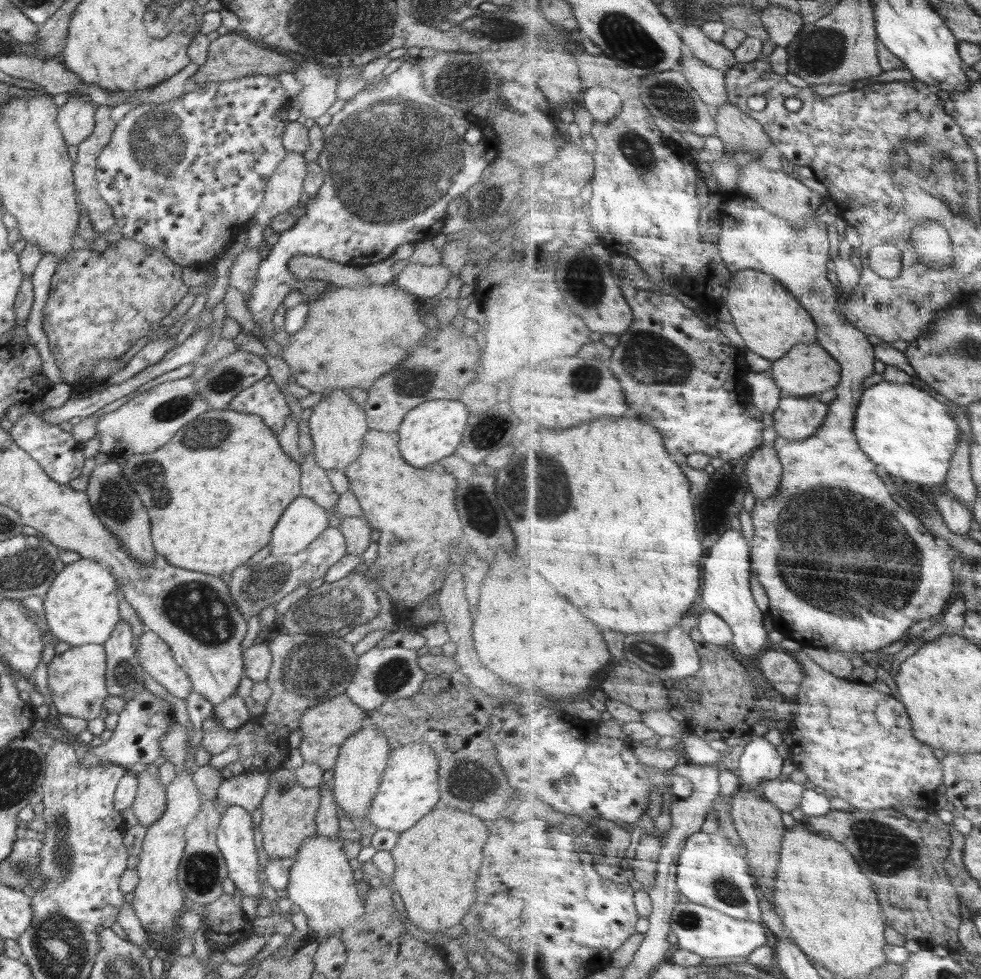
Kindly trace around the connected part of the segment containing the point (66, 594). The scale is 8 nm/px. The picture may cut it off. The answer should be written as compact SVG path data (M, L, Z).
M88 559L71 562L56 575L43 600L52 635L70 646L104 645L120 622L117 581L101 563Z

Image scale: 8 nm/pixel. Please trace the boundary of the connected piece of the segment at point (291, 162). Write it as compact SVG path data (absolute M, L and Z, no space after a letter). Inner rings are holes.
M287 152L278 164L264 189L264 197L253 219L263 228L270 224L278 214L288 213L298 206L302 194L307 164L298 152Z

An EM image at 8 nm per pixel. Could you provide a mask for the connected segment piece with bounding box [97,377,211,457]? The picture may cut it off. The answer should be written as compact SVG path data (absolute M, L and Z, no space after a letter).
M190 377L166 381L138 393L117 410L100 416L97 425L100 451L109 456L129 457L131 454L154 452L164 446L184 425L211 409L196 392L195 382Z

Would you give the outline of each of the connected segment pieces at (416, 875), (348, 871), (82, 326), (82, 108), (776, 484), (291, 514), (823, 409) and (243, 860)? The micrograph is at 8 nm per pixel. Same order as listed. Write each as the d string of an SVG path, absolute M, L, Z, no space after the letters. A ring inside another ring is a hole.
M442 804L416 826L399 833L390 853L395 862L395 888L404 901L407 918L423 933L444 932L460 923L476 902L476 878L488 830L480 818Z
M316 833L300 843L297 854L293 856L289 868L289 881L285 888L288 899L294 902L294 908L304 912L307 924L314 934L338 936L345 928L364 914L364 901L358 896L360 875L354 873L343 851L343 839L340 835L329 837Z
M128 237L117 242L110 241L109 247L103 252L94 249L74 249L69 252L56 267L43 310L43 329L63 382L71 385L83 377L85 370L91 372L99 360L121 357L150 330L160 328L162 319L191 291L183 282L183 269L162 250Z
M73 94L69 101L59 107L57 125L62 131L66 145L79 146L95 129L97 106L84 97Z
M764 445L752 453L747 475L757 500L772 498L782 486L784 465L775 446Z
M297 496L279 516L271 541L271 555L296 554L308 548L329 526L329 513L311 498Z
M784 394L780 408L773 414L779 435L792 440L806 440L817 434L828 419L831 405L815 396Z
M232 805L221 813L220 822L215 836L216 844L225 858L229 878L242 891L243 897L255 897L261 902L265 897L262 894L260 877L258 877L258 853L254 843L253 823L250 813L241 806Z

